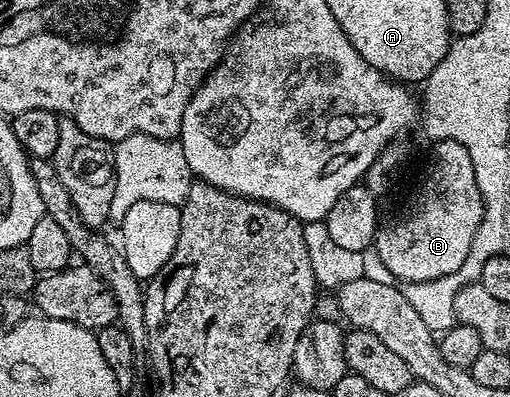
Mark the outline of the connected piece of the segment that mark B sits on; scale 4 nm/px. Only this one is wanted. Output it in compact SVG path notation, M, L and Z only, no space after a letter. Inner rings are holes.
M440 140L439 142L434 142L431 147L430 163L426 166L426 175L423 176L422 183L419 184L418 191L415 192L414 199L410 202L410 207L408 207L399 218L394 218L391 222L383 221L378 227L377 234L374 235L372 249L379 253L381 260L384 260L384 265L388 268L388 271L391 272L392 278L402 284L436 280L437 277L448 276L449 273L455 273L457 270L463 269L469 261L472 240L478 234L480 220L484 214L480 188L476 184L476 172L472 172L472 158L468 156L468 152L465 151L464 144L456 144L456 140Z

